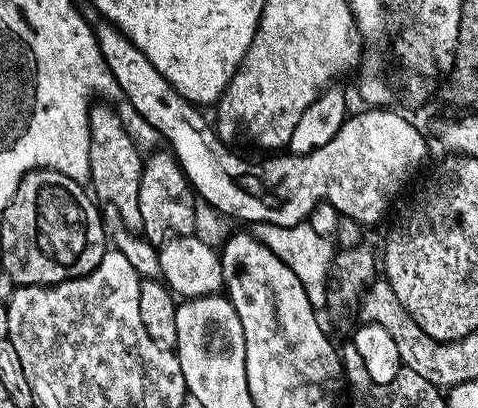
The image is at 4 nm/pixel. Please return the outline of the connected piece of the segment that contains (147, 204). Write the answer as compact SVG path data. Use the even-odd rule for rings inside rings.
M152 151L143 161L139 191L142 235L152 242L162 242L172 236L194 236L197 207L195 189L185 178L181 166L175 161L170 151L159 151Z

